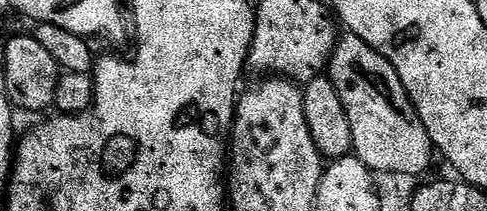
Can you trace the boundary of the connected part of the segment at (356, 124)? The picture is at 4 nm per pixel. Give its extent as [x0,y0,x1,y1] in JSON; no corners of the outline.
[328,32,436,174]

